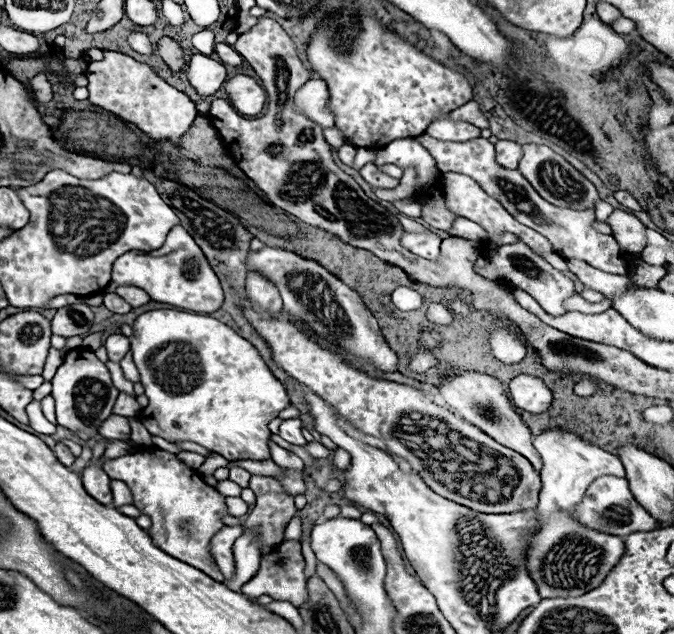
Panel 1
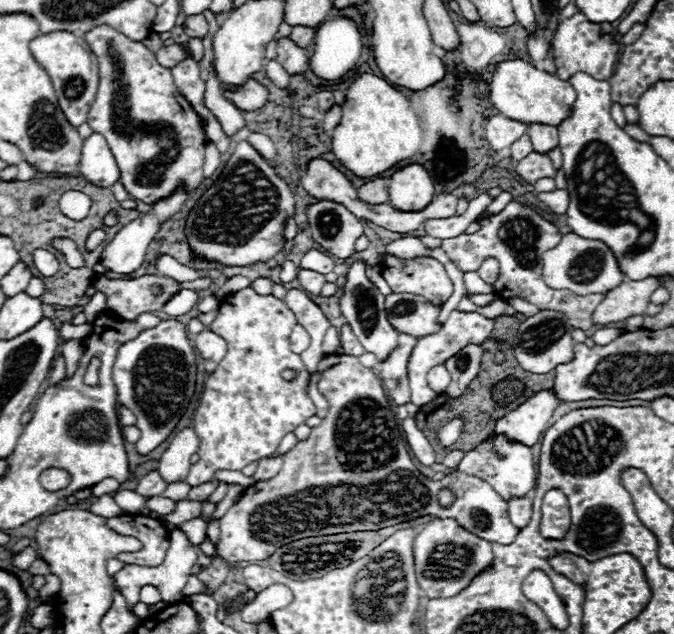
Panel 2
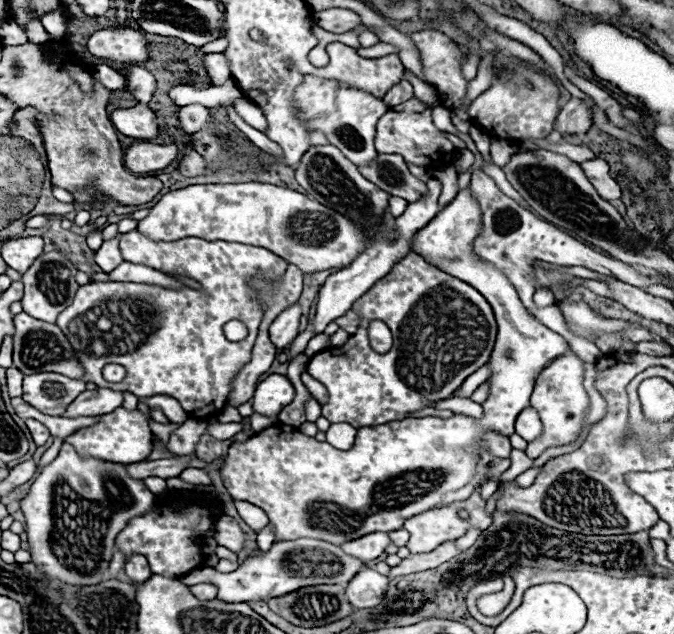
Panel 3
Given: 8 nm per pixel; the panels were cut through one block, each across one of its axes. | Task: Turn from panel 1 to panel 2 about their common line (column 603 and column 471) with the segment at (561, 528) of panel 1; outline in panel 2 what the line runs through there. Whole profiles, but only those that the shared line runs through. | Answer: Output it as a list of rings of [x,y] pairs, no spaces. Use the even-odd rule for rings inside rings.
[[[490,436],[484,442],[480,442],[480,446],[464,454],[456,470],[486,480],[504,500],[512,496],[526,496],[536,482],[536,464],[532,450],[520,442],[510,442],[506,436]],[[432,518],[414,538],[416,578],[428,598],[450,598],[470,586],[474,576],[492,566],[494,554],[490,542],[478,542],[478,536],[462,528],[454,518]]]

